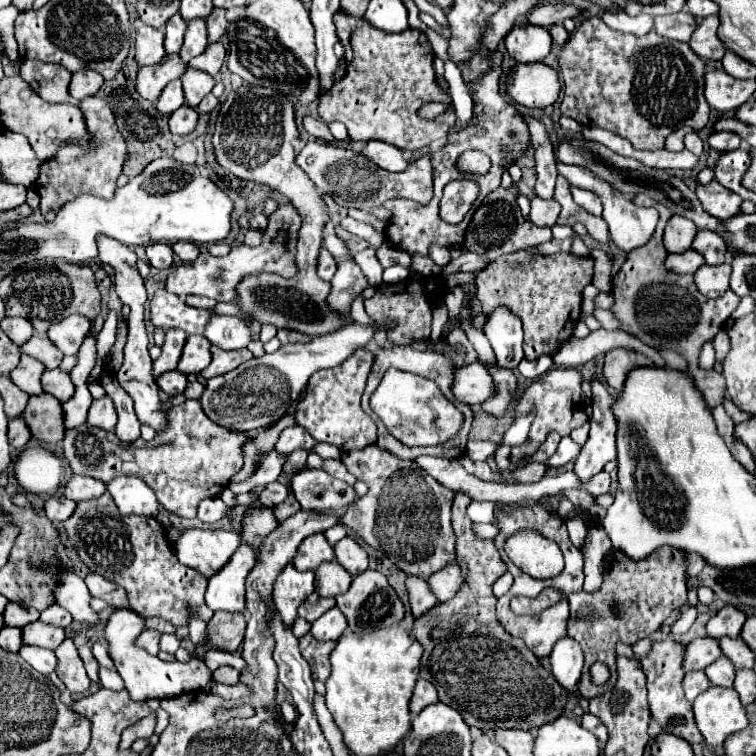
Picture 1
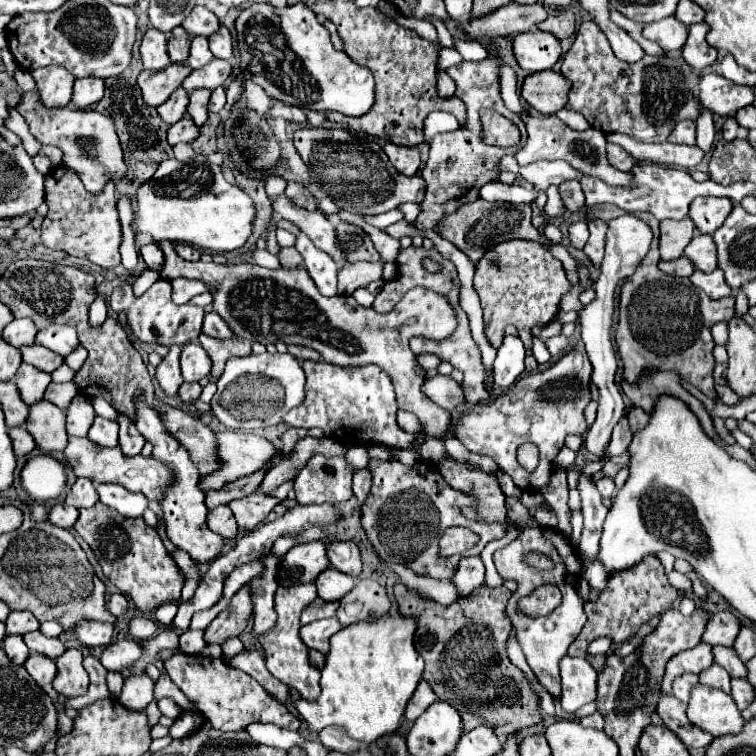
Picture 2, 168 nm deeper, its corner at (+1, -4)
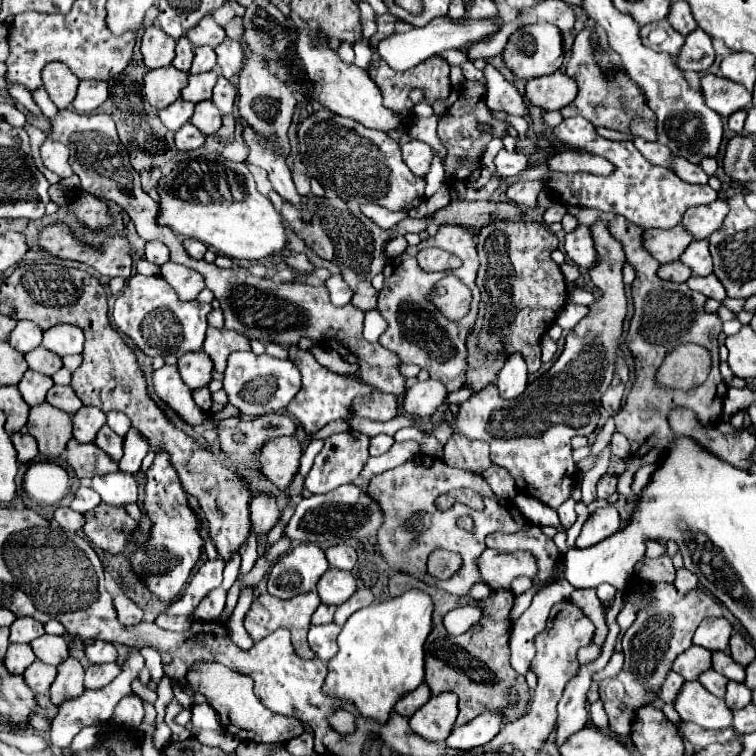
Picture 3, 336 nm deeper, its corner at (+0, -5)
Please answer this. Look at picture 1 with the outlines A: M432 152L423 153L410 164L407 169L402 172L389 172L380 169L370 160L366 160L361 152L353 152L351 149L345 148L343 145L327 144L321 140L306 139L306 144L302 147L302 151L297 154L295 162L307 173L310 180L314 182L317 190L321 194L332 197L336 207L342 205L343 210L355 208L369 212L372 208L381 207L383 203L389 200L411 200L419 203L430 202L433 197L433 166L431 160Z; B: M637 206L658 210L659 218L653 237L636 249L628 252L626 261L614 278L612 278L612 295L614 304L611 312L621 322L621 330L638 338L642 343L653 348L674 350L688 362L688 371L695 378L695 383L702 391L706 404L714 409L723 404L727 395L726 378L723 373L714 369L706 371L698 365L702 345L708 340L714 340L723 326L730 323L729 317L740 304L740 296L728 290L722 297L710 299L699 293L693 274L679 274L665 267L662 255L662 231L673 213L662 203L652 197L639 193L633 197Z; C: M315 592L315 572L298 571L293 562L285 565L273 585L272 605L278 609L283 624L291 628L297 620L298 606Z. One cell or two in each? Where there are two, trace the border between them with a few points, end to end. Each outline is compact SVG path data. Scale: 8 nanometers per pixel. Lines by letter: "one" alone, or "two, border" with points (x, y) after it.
A: one
B: one
C: one

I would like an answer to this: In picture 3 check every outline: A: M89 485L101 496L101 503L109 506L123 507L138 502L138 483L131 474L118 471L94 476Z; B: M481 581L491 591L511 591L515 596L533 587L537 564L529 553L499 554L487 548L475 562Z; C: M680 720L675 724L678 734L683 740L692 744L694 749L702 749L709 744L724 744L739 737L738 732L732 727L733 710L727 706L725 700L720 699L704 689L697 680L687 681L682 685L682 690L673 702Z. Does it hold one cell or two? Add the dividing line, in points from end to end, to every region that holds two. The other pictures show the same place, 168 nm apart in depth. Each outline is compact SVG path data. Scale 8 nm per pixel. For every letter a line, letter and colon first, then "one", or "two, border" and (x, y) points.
A: one
B: two, border (532, 579), (527, 576), (518, 576), (509, 585), (508, 590)
C: two, border (680, 719), (692, 721), (701, 727), (710, 729), (718, 730), (731, 727)

